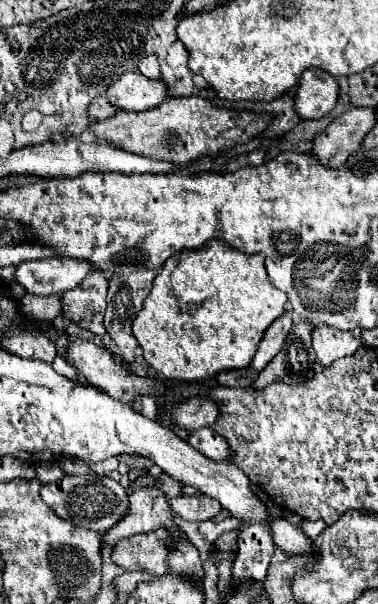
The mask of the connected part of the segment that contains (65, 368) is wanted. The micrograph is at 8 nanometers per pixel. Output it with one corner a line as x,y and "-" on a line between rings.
55,356
55,360
53,360
53,368
55,368
55,372
59,372
59,374
63,374
63,376
71,378
71,380
79,380
79,378
77,378
75,368
73,368
67,360
63,360
61,356

